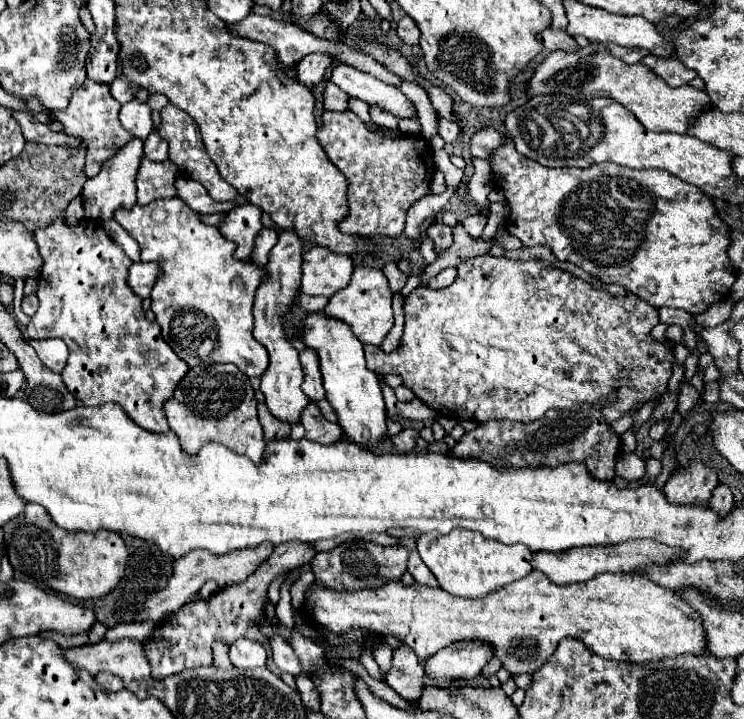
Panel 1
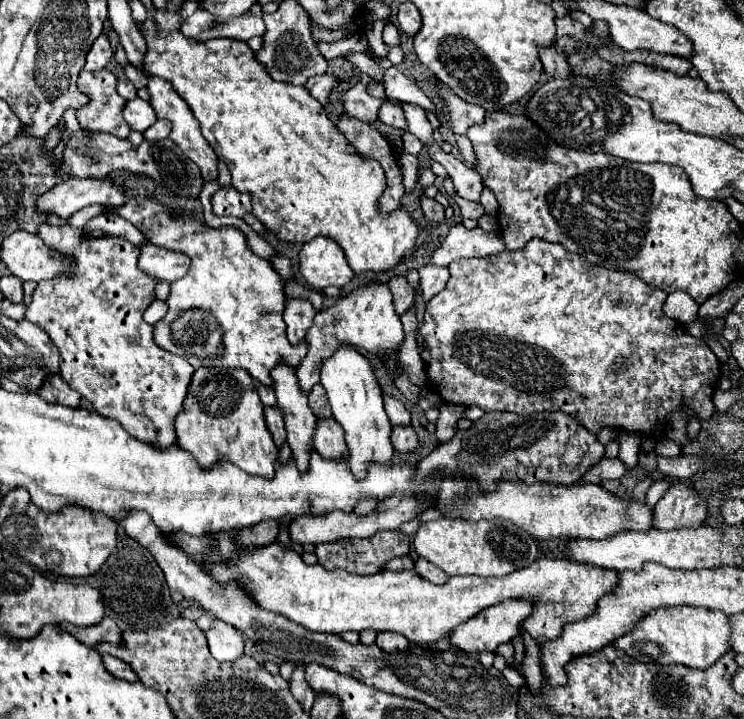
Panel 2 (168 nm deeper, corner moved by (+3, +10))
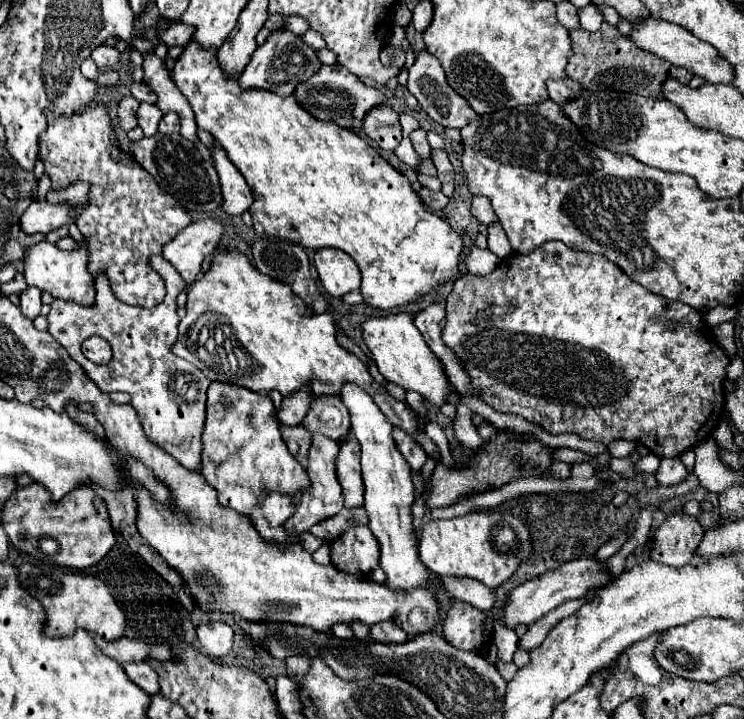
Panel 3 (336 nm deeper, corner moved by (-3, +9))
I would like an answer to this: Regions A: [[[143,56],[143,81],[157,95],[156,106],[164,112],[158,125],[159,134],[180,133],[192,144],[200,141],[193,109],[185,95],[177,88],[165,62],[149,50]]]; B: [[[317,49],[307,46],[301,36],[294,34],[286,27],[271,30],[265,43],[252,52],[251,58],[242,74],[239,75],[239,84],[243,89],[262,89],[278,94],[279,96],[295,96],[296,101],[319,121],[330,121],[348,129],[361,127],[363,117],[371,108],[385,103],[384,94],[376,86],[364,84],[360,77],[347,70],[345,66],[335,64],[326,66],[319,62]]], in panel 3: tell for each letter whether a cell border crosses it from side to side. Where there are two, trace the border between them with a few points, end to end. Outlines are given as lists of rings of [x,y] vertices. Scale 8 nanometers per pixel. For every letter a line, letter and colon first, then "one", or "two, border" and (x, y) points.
A: two, border (164, 114), (171, 111), (178, 118), (180, 132)
B: two, border (323, 66), (305, 81), (301, 81), (294, 88), (292, 95)

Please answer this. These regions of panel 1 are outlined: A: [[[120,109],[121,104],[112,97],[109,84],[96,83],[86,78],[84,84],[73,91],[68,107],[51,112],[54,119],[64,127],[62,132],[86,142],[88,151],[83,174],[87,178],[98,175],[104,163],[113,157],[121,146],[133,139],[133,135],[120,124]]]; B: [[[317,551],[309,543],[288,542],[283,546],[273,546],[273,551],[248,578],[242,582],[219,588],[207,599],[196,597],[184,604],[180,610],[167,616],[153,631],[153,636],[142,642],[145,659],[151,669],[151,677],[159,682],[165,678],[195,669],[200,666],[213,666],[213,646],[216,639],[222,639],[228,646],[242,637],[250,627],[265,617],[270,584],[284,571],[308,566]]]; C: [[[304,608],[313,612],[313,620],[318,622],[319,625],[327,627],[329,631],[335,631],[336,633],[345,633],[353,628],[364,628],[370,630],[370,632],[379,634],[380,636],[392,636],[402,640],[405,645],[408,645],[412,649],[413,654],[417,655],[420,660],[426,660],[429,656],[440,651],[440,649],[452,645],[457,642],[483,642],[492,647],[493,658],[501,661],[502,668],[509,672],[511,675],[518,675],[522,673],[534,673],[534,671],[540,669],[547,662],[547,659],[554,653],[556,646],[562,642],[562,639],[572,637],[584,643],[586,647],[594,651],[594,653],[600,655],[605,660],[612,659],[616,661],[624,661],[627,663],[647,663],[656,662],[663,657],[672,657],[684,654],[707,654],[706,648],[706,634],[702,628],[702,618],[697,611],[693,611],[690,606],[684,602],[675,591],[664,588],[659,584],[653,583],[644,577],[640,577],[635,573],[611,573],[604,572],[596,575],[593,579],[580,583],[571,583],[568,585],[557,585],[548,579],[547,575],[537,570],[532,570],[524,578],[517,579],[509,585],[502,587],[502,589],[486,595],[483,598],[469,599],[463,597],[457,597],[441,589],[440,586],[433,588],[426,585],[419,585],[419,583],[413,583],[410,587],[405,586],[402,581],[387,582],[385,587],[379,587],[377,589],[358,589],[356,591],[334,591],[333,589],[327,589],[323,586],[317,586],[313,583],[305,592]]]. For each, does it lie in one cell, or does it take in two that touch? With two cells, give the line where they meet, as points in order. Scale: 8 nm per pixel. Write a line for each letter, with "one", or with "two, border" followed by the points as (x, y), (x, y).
A: one
B: one
C: one

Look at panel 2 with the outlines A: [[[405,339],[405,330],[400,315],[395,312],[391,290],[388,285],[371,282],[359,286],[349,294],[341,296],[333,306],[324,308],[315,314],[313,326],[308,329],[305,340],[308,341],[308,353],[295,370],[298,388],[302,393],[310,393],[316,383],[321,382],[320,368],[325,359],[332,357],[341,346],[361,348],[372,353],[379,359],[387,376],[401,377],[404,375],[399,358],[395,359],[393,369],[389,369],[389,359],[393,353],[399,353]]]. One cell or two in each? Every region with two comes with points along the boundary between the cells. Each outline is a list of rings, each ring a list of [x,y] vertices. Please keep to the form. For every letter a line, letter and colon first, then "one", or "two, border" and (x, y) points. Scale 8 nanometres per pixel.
A: one

